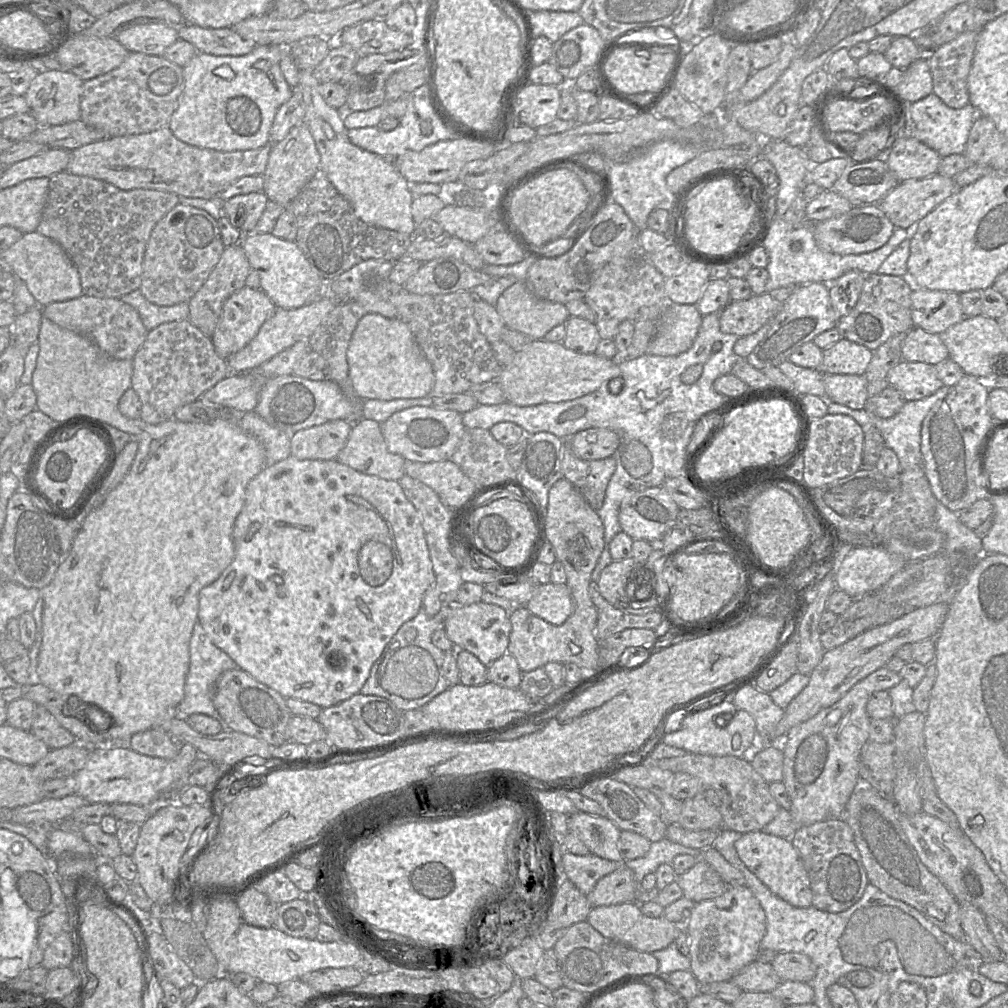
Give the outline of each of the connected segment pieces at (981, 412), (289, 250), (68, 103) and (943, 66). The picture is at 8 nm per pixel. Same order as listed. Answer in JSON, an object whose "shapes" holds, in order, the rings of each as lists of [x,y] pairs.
{"shapes":[[[[965,374],[958,383],[949,387],[947,395],[933,405],[922,422],[923,470],[936,499],[953,512],[960,512],[978,499],[989,497],[981,486],[976,456],[977,446],[991,422],[994,421],[988,408],[988,392],[988,379],[979,379]]],[[[262,233],[244,235],[239,244],[241,244],[248,258],[251,270],[256,271],[260,277],[260,289],[267,294],[276,307],[296,309],[317,301],[328,294],[328,283],[320,278],[295,241],[278,238],[272,233]]],[[[49,70],[39,73],[24,95],[30,113],[37,120],[39,126],[61,125],[80,120],[83,84],[82,79],[68,71]]],[[[966,31],[928,54],[933,93],[950,108],[960,109],[969,103],[968,75],[971,70],[979,31]]]]}

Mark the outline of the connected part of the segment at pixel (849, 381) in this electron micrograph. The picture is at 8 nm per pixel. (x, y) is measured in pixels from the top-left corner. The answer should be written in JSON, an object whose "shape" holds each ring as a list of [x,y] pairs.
{"shape":[[[824,375],[824,387],[828,401],[853,410],[864,409],[868,393],[865,375]]]}

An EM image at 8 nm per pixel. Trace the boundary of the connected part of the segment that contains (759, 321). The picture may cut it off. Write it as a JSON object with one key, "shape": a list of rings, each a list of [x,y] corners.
{"shape":[[[775,293],[753,295],[747,300],[730,301],[719,318],[720,330],[724,334],[745,337],[758,331],[778,312]]]}

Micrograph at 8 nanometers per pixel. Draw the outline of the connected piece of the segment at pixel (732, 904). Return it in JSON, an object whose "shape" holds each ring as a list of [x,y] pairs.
{"shape":[[[729,886],[719,897],[695,903],[692,913],[685,923],[689,938],[690,971],[699,983],[729,981],[734,974],[756,960],[761,949],[760,943],[766,932],[766,915],[747,886]]]}

